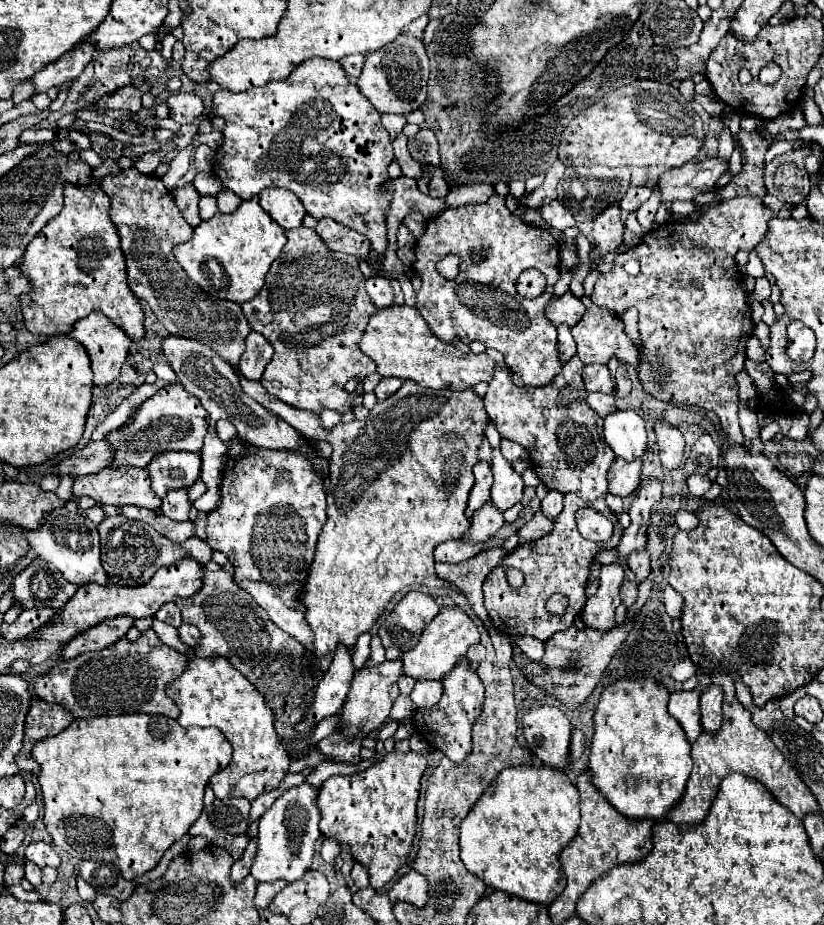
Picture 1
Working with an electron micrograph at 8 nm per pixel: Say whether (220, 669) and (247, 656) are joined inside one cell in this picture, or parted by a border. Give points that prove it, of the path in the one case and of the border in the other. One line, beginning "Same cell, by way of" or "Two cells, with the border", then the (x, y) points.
Two cells, with the border (196, 656), (208, 660), (225, 657), (231, 663), (232, 668), (240, 671), (264, 695), (264, 700), (274, 713), (276, 731)

